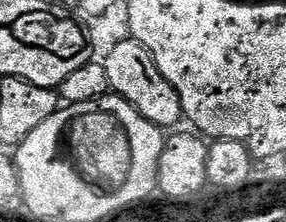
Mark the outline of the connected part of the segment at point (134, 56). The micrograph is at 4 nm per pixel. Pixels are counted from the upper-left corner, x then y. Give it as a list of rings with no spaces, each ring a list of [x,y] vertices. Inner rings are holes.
[[[127,40],[116,44],[116,48],[105,51],[104,65],[110,90],[117,97],[132,104],[132,108],[136,108],[136,112],[140,112],[144,120],[163,128],[169,128],[169,126],[176,125],[178,121],[180,123],[183,121],[180,96],[160,76],[154,62],[140,43]]]

